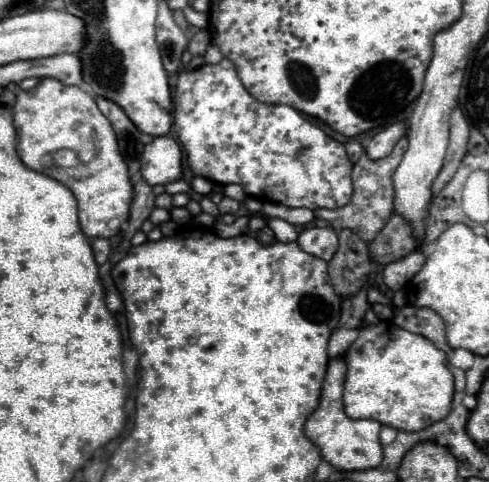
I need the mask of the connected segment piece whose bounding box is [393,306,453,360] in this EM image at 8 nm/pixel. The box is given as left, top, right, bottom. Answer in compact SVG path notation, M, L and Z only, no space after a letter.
M405 306L401 308L393 322L399 326L399 328L405 328L409 332L415 332L415 334L421 334L425 336L427 340L431 340L439 350L443 350L447 354L447 360L451 358L453 354L453 348L447 344L447 338L445 338L445 324L443 320L429 308L415 308L415 306Z

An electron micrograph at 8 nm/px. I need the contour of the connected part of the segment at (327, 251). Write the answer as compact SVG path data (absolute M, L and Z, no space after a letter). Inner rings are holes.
M307 228L299 234L297 242L307 254L317 256L327 262L331 260L331 256L335 254L335 250L339 246L337 232L333 228Z

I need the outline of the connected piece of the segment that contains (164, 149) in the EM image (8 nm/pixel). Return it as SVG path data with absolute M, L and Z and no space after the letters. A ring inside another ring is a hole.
M169 136L153 138L141 154L141 174L147 184L169 184L181 178L181 148Z

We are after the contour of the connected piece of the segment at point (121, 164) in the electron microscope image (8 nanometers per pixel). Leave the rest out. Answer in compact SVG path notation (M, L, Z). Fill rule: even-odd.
M43 78L33 90L21 90L21 92L17 94L17 102L15 102L15 106L13 106L13 118L15 118L17 138L19 138L19 140L17 140L17 154L19 154L21 162L23 162L27 168L35 170L35 172L41 172L41 174L47 174L47 176L59 180L61 184L65 184L65 186L73 192L73 196L75 196L77 202L79 202L79 222L81 222L81 230L83 230L83 234L85 234L87 238L111 238L111 236L115 234L115 230L111 228L111 222L113 222L113 220L125 222L125 220L129 218L129 206L131 206L131 198L133 198L133 186L131 186L129 176L127 176L127 164L125 164L125 160L123 160L121 154L119 154L117 136L115 136L115 132L113 132L109 120L99 112L95 100L93 100L85 90L81 90L79 86L65 86L65 84L59 84L59 80Z

